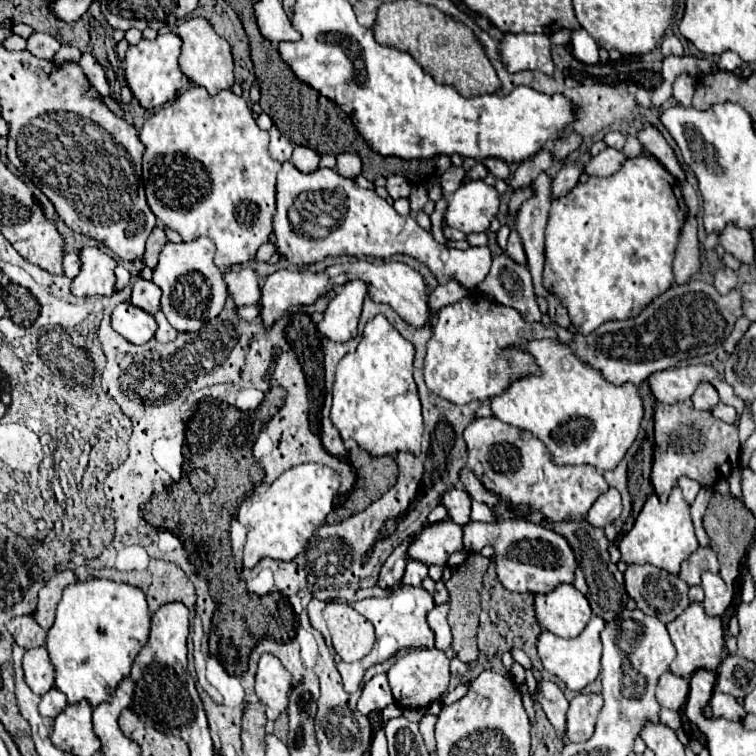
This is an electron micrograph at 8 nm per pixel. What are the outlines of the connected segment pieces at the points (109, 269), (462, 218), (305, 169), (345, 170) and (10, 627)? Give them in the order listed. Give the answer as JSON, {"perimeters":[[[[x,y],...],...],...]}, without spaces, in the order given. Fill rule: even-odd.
{"perimeters":[[[[85,247],[79,253],[81,271],[71,281],[71,293],[75,297],[113,295],[115,293],[115,259],[103,253],[99,247]]],[[[481,179],[461,185],[451,197],[445,219],[451,227],[473,233],[487,231],[491,219],[499,211],[499,195],[495,187],[485,185]]],[[[295,147],[293,157],[289,159],[301,173],[311,173],[319,167],[319,155],[309,147]]],[[[341,153],[337,157],[337,171],[343,177],[357,177],[361,173],[361,157],[357,153]]],[[[31,615],[11,619],[7,623],[7,631],[13,635],[15,643],[23,649],[33,649],[45,643],[45,629],[41,629]]]]}

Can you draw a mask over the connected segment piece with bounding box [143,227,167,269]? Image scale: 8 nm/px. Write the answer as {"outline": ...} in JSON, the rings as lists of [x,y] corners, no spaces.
{"outline":[[[155,227],[153,231],[151,231],[151,237],[147,239],[147,249],[145,249],[145,255],[143,255],[143,263],[147,265],[147,267],[155,267],[157,265],[157,257],[159,257],[159,251],[161,251],[161,247],[167,243],[167,239],[165,239],[165,233],[163,233],[163,229],[161,227]]]}

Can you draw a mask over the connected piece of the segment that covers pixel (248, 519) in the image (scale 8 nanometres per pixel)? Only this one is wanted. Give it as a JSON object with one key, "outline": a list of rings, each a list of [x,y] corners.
{"outline":[[[301,463],[287,469],[261,493],[253,493],[243,499],[237,509],[237,519],[247,529],[243,565],[253,567],[259,559],[271,557],[279,561],[291,561],[313,537],[315,529],[325,523],[327,513],[333,509],[333,499],[337,495],[341,477],[327,465]]]}

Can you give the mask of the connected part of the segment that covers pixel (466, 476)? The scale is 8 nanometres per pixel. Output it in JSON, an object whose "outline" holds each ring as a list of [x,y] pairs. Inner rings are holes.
{"outline":[[[467,467],[461,469],[459,479],[461,479],[465,491],[467,491],[475,501],[483,501],[483,503],[487,503],[489,507],[493,507],[493,505],[497,503],[497,497],[495,497],[493,493],[489,493],[489,491],[483,487],[483,483],[481,483],[481,481],[479,481]]]}

